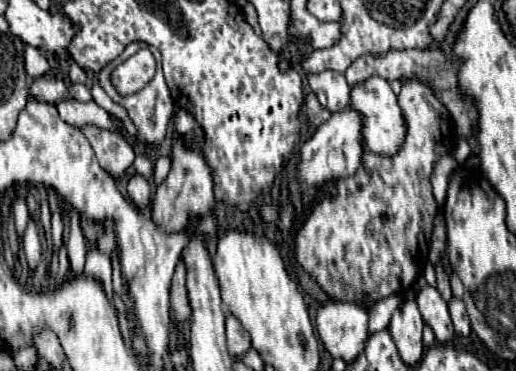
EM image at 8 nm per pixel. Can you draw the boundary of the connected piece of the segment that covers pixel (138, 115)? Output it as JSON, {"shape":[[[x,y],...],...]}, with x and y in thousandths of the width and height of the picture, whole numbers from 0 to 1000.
{"shape":[[[254,113],[254,119],[250,119],[250,124],[246,124],[223,162],[215,162],[207,178],[200,178],[196,194],[192,194],[192,226],[200,232],[200,243],[211,253],[211,264],[215,264],[219,275],[234,280],[234,286],[246,296],[254,329],[258,329],[262,345],[266,345],[262,383],[266,383],[266,388],[281,388],[281,394],[308,394],[308,388],[316,383],[316,372],[320,372],[320,356],[324,356],[324,340],[328,340],[328,329],[331,329],[331,307],[335,307],[335,270],[331,270],[331,253],[328,253],[324,226],[320,226],[320,210],[316,210],[312,146],[308,143],[308,135],[297,124],[281,121],[300,154],[302,194],[300,205],[297,205],[297,216],[293,216],[273,248],[266,248],[266,253],[258,253],[258,259],[242,259],[242,264],[234,264],[234,259],[227,253],[227,243],[219,237],[215,216],[211,216],[215,189],[219,189],[223,178],[231,178],[234,167],[242,167],[242,156],[250,156],[250,151],[258,151],[266,135],[273,135],[273,121],[279,121],[279,116]]]}

